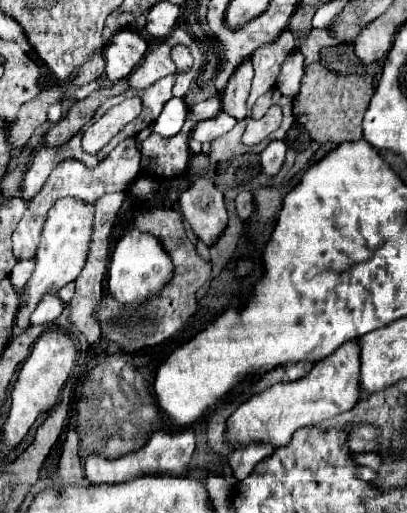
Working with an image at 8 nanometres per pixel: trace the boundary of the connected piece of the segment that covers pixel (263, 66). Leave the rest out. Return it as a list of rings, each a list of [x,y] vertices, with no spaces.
[[[286,30],[278,40],[258,48],[250,60],[254,64],[254,82],[248,96],[248,112],[252,112],[252,106],[258,96],[262,96],[266,90],[270,90],[276,84],[278,72],[282,68],[282,60],[294,50],[294,36]]]

